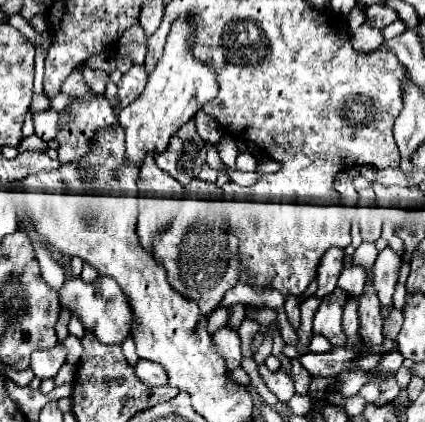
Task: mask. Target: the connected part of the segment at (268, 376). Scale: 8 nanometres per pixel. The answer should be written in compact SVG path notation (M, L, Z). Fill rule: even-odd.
M259 366L259 374L261 378L265 380L265 384L269 386L269 390L281 400L281 402L287 402L293 394L295 394L295 388L293 388L293 380L287 372L279 370L279 372L271 372L269 368L265 366Z

